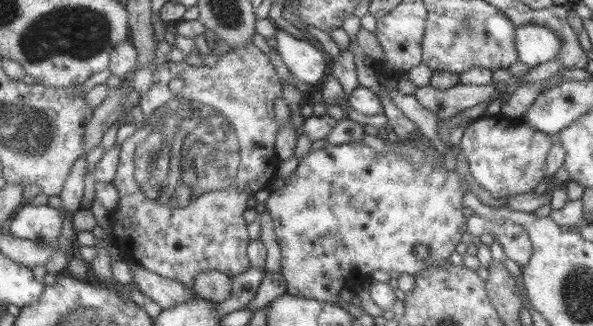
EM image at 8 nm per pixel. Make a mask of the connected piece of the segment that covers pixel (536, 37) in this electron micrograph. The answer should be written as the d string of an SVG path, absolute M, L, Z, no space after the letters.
M540 24L515 27L514 47L524 65L535 67L552 60L560 49L559 35Z

